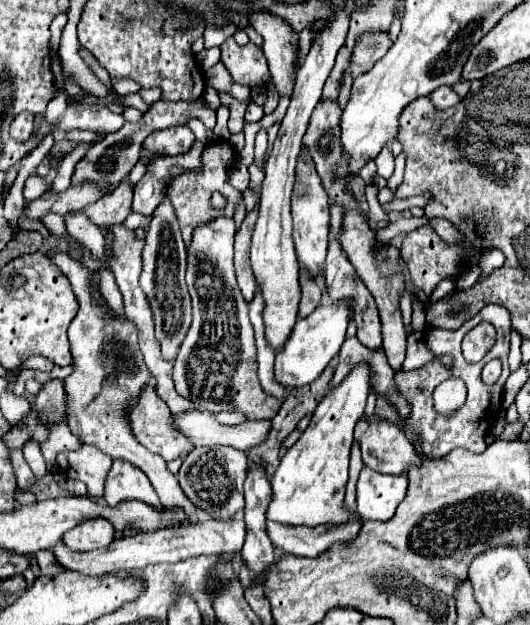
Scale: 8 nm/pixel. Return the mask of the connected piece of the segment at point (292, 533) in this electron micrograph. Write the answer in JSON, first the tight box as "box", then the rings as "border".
{"box":[268,518,364,556],"border":[[[350,518],[344,524],[324,524],[316,528],[308,526],[284,526],[268,520],[268,536],[274,546],[284,548],[294,556],[318,556],[330,550],[334,544],[352,544],[358,536],[364,518]]]}

